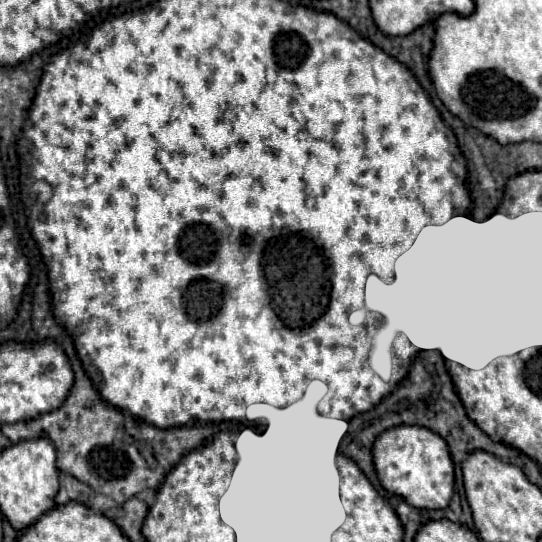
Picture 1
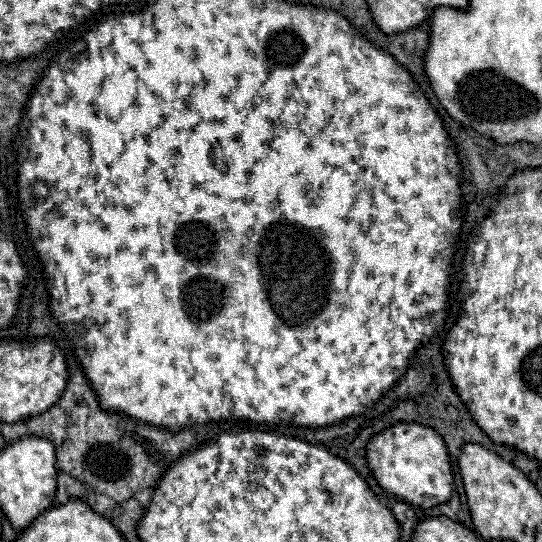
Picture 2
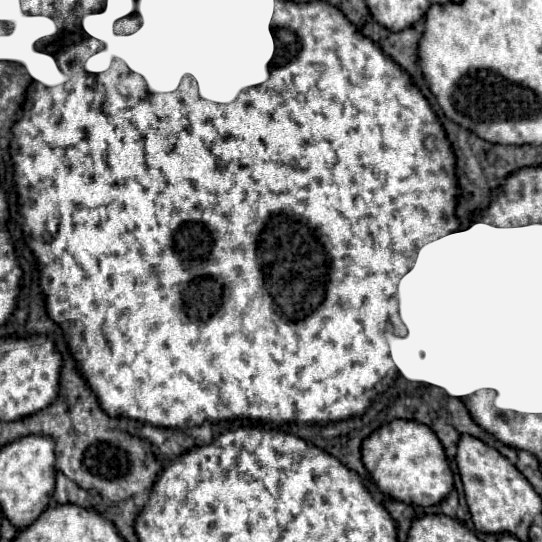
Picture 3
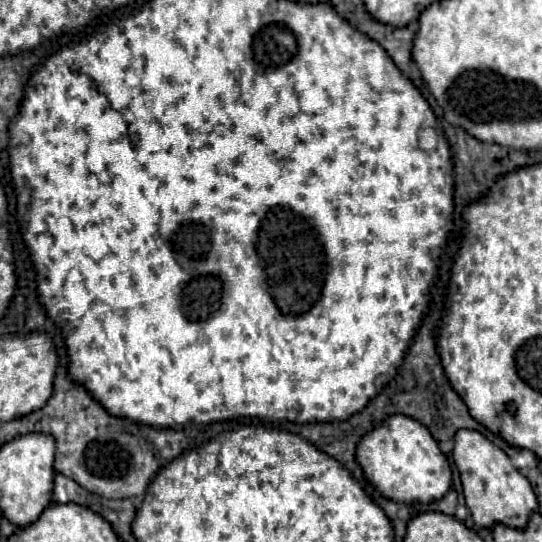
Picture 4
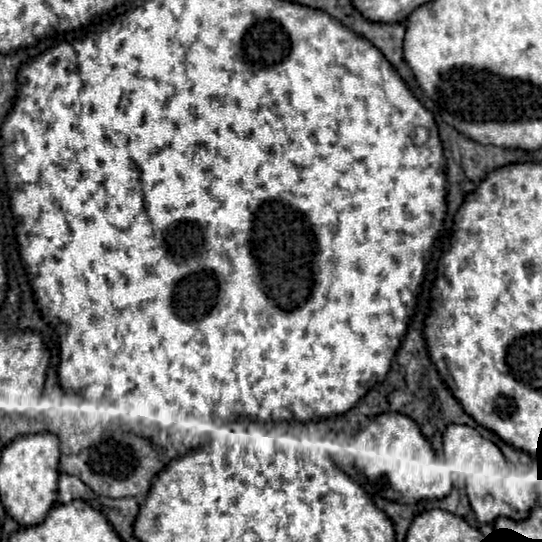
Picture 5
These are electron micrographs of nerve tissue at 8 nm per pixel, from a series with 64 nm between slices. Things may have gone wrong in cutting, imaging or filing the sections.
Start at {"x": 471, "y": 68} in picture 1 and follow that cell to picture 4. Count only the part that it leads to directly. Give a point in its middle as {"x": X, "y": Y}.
{"x": 511, "y": 58}

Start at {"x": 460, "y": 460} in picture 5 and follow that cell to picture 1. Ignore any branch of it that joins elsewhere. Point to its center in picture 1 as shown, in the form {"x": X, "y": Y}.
{"x": 509, "y": 510}

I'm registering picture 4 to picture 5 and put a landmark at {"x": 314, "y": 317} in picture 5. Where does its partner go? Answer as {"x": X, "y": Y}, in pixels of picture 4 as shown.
{"x": 319, "y": 317}

